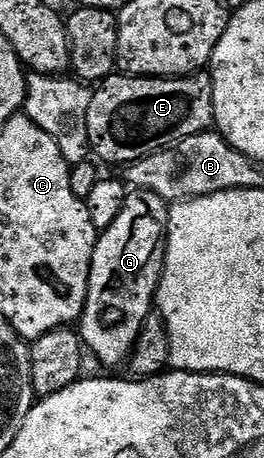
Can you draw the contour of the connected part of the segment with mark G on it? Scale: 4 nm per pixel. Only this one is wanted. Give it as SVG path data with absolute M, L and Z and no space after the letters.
M147 190L127 193L126 203L107 230L98 235L92 252L92 268L86 307L80 319L80 335L85 349L106 366L118 366L135 351L145 318L155 309L158 281L166 259L170 228L170 206Z

